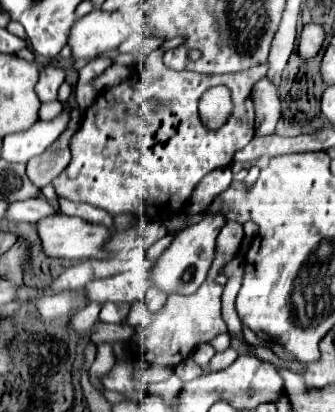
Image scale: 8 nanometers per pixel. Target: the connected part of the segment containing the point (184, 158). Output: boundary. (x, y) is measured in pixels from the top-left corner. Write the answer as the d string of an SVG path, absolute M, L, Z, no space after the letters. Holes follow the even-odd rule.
M268 62L254 68L246 68L234 74L222 76L194 76L170 72L168 76L138 76L138 80L126 80L104 94L84 112L84 120L78 132L70 140L72 160L54 178L54 188L58 196L66 196L76 202L88 202L92 206L104 208L110 214L136 212L140 202L160 206L164 210L184 210L192 190L208 172L216 168L226 168L232 164L234 152L242 150L254 138L254 106L250 100L252 86L268 74ZM224 84L232 90L232 102L236 106L236 118L230 118L220 130L204 130L196 114L196 102L204 90Z

